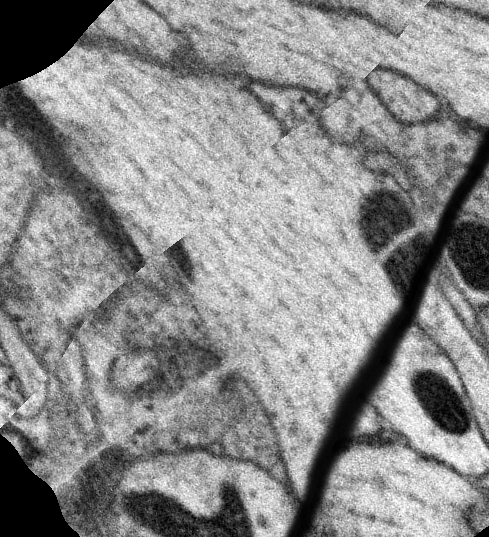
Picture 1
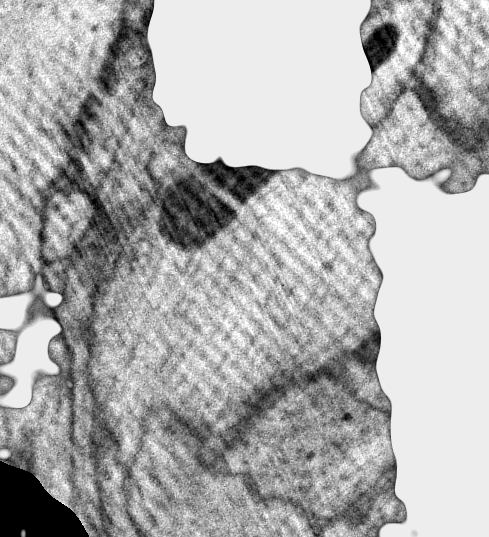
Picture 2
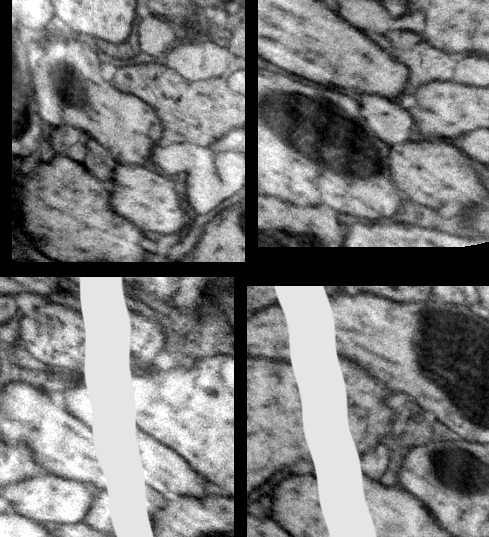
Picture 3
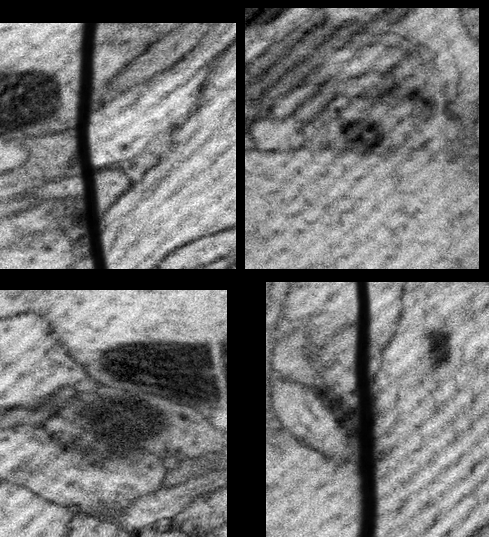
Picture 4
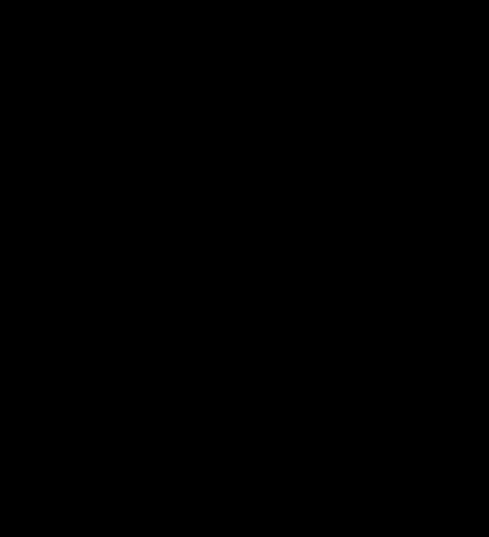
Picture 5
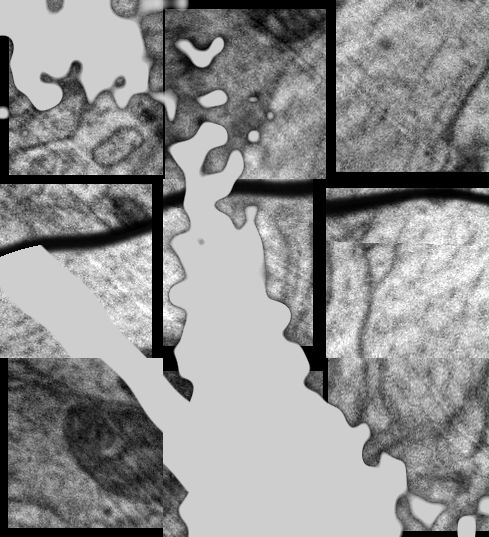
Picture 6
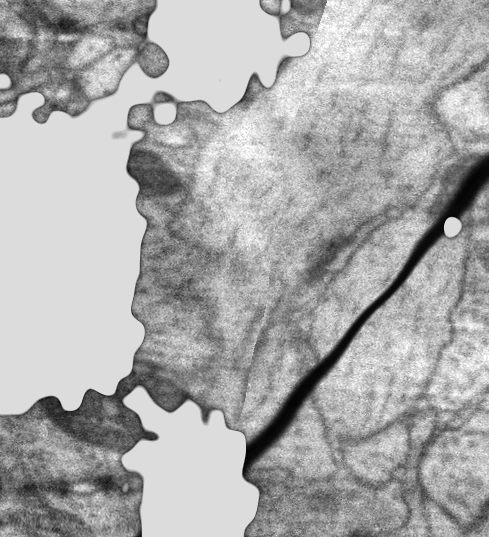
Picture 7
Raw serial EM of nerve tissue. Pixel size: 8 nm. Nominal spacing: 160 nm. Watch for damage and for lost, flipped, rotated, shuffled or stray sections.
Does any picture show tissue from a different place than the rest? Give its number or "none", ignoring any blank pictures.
3

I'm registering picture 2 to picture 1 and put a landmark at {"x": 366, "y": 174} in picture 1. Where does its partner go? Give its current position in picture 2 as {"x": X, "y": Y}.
{"x": 156, "y": 231}

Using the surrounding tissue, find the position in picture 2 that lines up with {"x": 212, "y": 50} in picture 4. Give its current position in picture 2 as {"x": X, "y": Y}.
{"x": 78, "y": 409}

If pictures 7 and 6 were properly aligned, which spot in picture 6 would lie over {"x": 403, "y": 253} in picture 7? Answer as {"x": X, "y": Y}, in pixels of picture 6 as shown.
{"x": 435, "y": 276}

